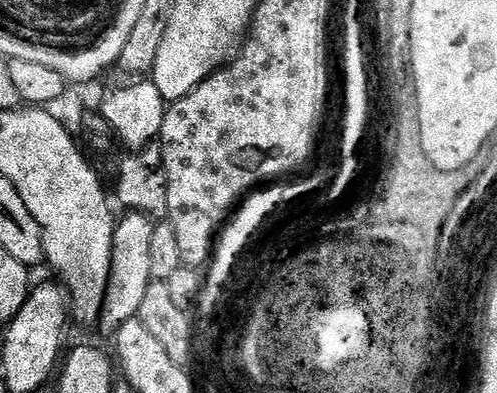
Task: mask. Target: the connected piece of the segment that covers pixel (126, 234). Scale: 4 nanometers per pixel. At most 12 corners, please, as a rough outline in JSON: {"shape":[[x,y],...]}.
{"shape":[[124,213],[113,230],[99,328],[138,319],[151,274],[154,221]]}

